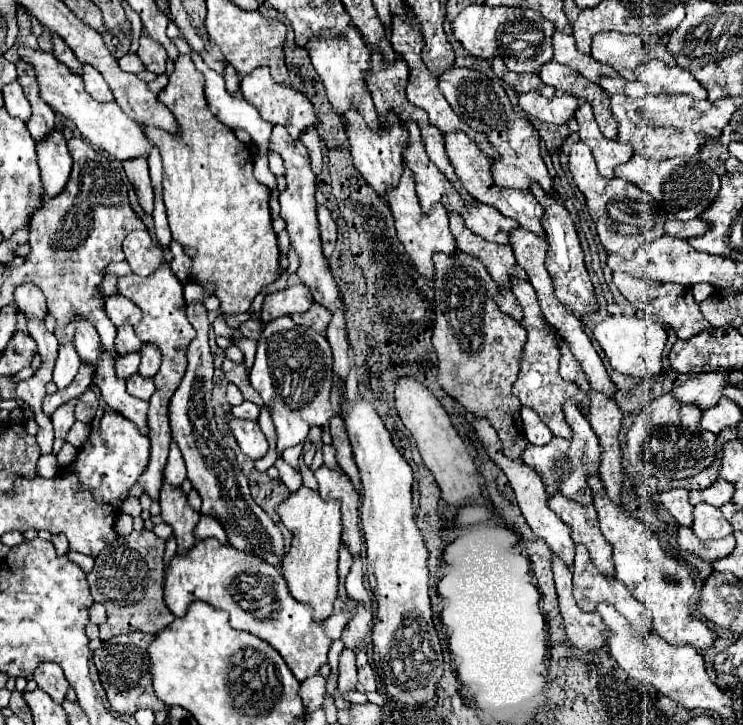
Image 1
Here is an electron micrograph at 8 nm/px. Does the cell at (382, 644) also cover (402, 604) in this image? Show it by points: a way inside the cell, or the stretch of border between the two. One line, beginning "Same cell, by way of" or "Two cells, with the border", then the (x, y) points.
Same cell, by way of (394, 621)

